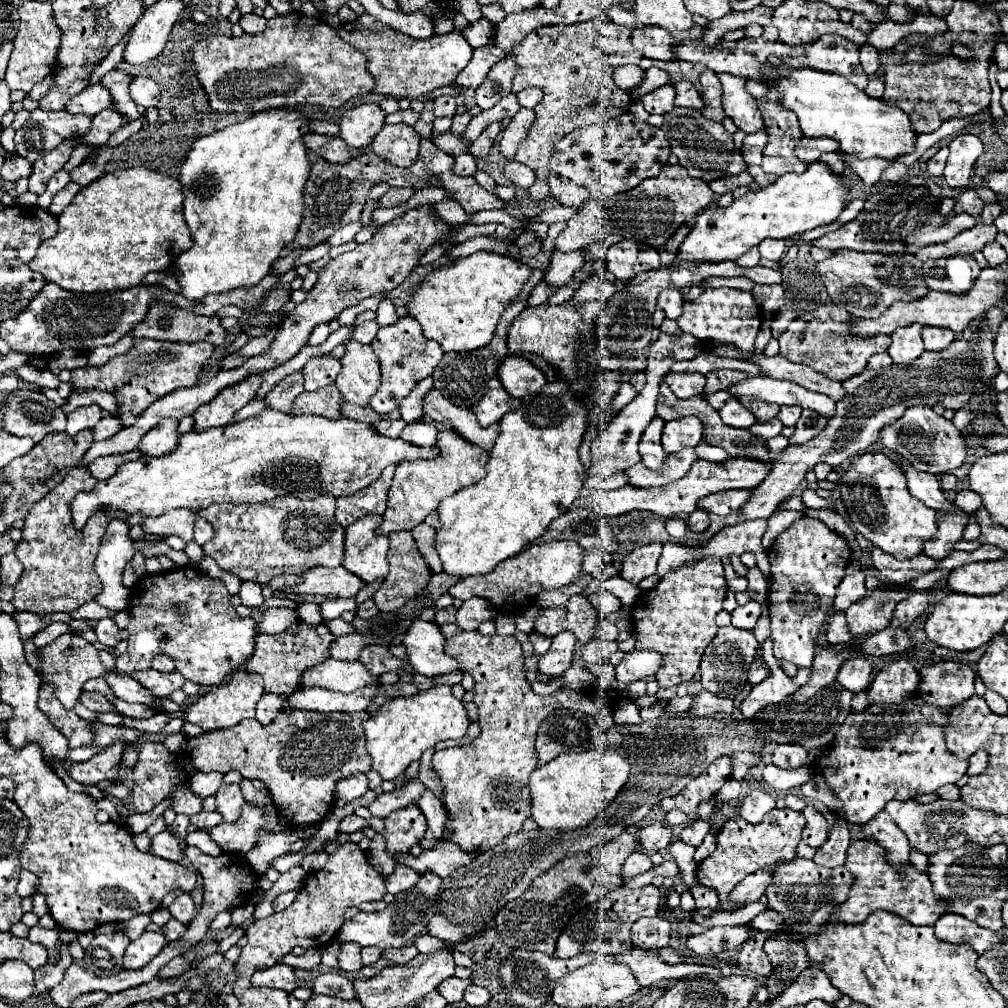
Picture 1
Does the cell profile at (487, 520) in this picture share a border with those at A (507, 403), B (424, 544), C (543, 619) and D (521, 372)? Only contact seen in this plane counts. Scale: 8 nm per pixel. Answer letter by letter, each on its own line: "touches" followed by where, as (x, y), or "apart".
A: touches (512, 411)
B: touches (436, 551)
C: apart
D: touches (535, 392)

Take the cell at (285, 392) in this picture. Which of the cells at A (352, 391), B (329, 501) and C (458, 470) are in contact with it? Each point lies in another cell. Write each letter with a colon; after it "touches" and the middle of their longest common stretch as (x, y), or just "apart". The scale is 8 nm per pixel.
A: apart
B: apart
C: apart

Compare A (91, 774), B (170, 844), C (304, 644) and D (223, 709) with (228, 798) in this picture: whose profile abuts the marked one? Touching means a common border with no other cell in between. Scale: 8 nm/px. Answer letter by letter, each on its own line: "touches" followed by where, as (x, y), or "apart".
A: apart
B: apart
C: apart
D: apart

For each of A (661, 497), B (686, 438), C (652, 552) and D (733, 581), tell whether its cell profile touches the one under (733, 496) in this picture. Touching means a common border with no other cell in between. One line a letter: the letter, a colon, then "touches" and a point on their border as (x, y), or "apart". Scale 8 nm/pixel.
A: touches (721, 490)
B: apart
C: apart
D: apart

